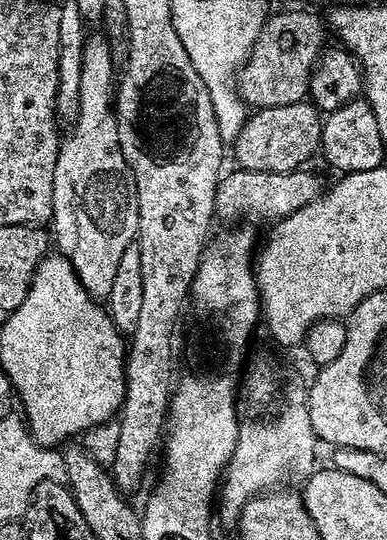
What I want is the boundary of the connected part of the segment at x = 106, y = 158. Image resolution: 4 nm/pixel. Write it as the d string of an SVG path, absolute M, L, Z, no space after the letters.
M100 34L89 35L82 54L78 110L68 136L66 132L61 139L58 162L54 166L54 202L50 221L54 244L60 247L57 248L59 255L68 259L76 277L93 298L107 298L110 294L122 250L133 244L138 230L136 183L118 142L112 71L114 65L108 41Z

